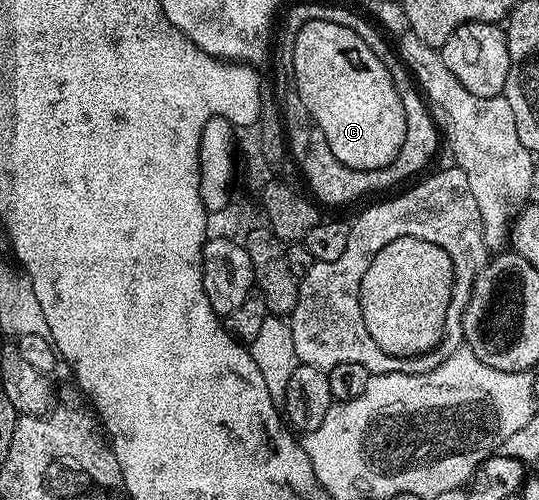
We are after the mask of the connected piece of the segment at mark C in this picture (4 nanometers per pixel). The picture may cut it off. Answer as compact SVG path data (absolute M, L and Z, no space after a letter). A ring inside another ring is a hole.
M307 25L307 29L301 30L299 45L295 45L295 73L299 73L299 89L303 92L309 115L317 127L325 131L329 151L350 169L380 169L393 163L397 151L401 151L401 143L405 143L407 112L399 109L399 97L395 97L391 81L387 81L383 65L367 53L367 45L363 45L355 33L339 29L339 25Z

